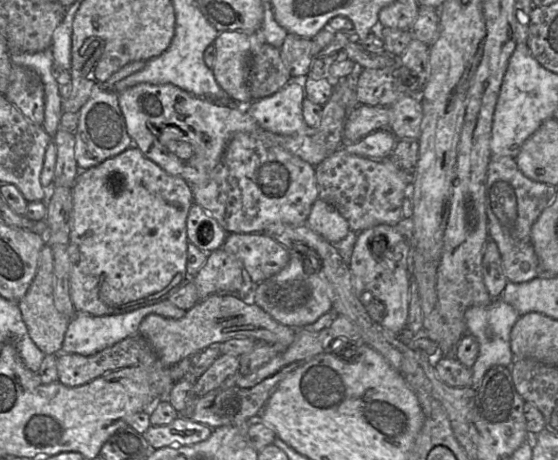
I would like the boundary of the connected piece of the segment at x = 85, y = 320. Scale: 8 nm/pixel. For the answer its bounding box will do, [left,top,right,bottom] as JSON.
[60,300,186,356]

